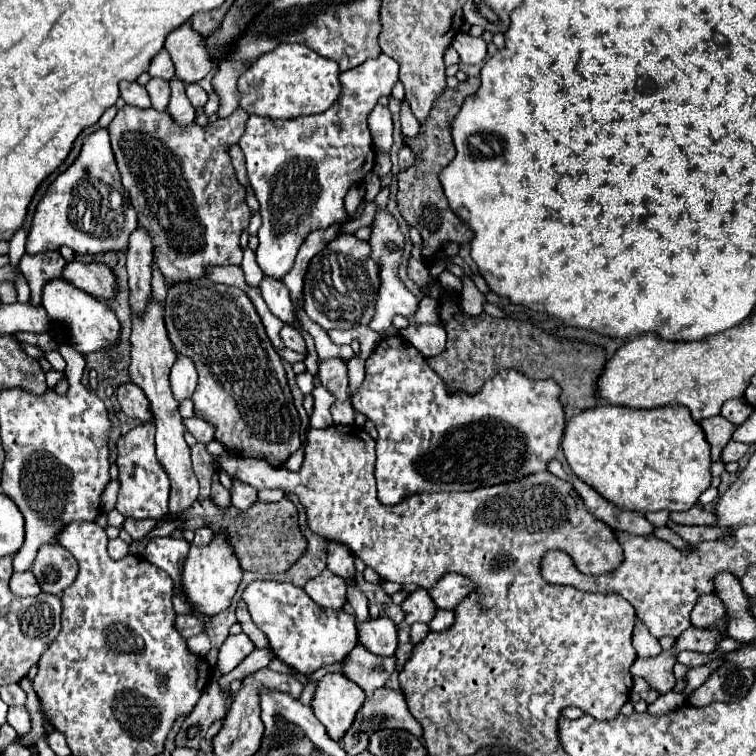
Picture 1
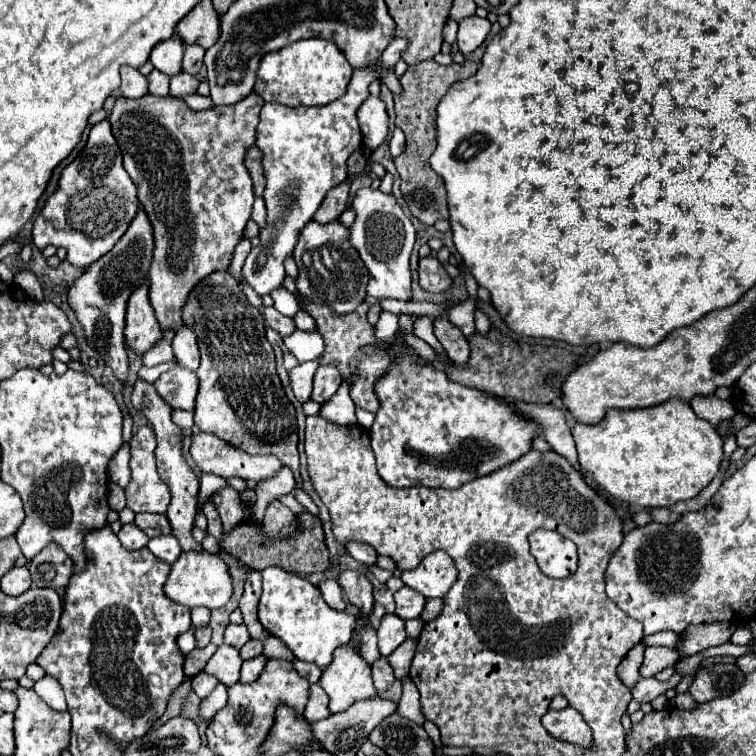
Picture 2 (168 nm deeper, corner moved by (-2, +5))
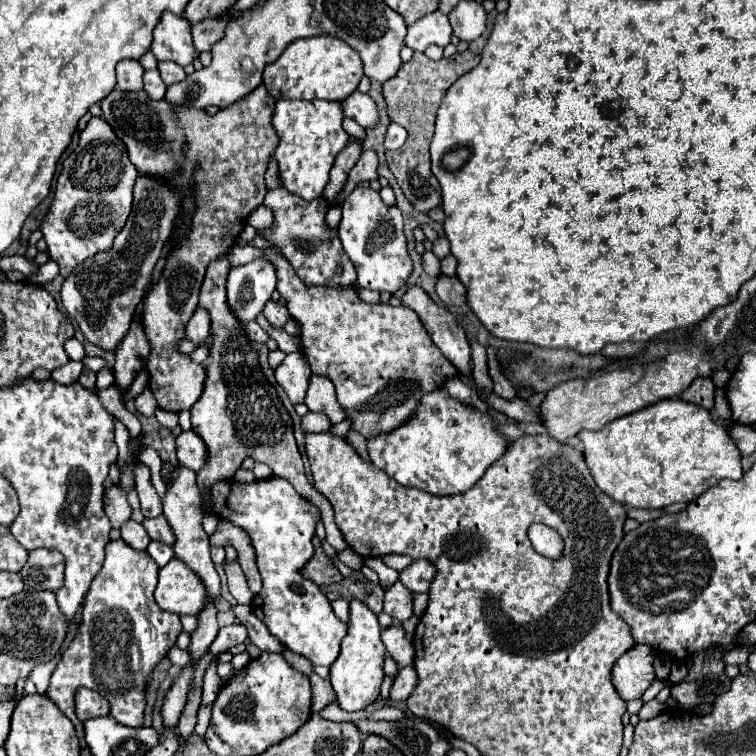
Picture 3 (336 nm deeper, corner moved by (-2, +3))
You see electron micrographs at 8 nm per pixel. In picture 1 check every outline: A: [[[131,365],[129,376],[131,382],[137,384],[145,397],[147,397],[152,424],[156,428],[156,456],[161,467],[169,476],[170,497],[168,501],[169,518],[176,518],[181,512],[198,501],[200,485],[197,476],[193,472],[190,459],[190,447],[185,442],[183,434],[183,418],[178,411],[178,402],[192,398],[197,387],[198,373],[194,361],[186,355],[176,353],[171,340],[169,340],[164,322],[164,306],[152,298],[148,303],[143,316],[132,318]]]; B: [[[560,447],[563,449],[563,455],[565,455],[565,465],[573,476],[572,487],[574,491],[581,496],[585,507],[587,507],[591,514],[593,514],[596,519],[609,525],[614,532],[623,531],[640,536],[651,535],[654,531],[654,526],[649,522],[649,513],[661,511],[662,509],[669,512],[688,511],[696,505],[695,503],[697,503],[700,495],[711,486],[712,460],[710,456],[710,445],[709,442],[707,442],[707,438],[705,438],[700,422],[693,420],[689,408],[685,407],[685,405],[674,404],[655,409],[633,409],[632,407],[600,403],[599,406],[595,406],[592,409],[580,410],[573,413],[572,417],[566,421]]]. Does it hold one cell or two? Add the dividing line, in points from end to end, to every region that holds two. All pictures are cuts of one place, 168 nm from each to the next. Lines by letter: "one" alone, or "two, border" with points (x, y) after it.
A: two, border (176, 353), (169, 371), (169, 383), (171, 394), (178, 401)
B: two, border (572, 474), (574, 473), (620, 508), (634, 510), (647, 515)

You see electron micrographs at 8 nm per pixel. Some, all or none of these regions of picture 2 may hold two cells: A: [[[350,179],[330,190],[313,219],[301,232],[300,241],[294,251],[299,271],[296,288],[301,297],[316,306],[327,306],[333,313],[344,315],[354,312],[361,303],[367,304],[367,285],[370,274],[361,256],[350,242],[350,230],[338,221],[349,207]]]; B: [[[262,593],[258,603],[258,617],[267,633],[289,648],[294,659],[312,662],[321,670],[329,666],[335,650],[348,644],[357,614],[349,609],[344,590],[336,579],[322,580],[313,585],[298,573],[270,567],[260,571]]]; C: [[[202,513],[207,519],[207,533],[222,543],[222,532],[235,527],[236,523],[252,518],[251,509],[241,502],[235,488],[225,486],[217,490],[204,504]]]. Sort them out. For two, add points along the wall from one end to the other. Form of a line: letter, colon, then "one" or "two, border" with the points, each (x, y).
A: two, border (312, 220), (319, 224), (329, 224), (334, 220), (337, 221)
B: two, border (318, 585), (317, 588), (321, 597), (334, 609), (349, 609)
C: two, border (211, 498), (212, 506), (218, 513), (224, 530)

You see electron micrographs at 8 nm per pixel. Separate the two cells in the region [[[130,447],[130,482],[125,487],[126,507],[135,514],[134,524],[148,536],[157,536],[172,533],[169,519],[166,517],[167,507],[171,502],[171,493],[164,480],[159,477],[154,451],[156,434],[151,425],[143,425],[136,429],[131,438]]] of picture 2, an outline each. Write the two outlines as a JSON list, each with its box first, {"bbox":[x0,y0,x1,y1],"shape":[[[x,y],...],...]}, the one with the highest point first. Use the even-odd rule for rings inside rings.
[{"bbox":[125,425,171,514],"shape":[[[143,425],[136,429],[131,438],[130,447],[130,482],[125,487],[126,507],[134,514],[139,513],[166,513],[171,502],[171,493],[164,480],[159,477],[154,451],[156,434],[151,425]]]},{"bbox":[134,513,172,538],"shape":[[[139,513],[135,514],[134,524],[148,536],[148,538],[155,538],[157,536],[172,533],[170,529],[169,519],[166,513]]]}]

